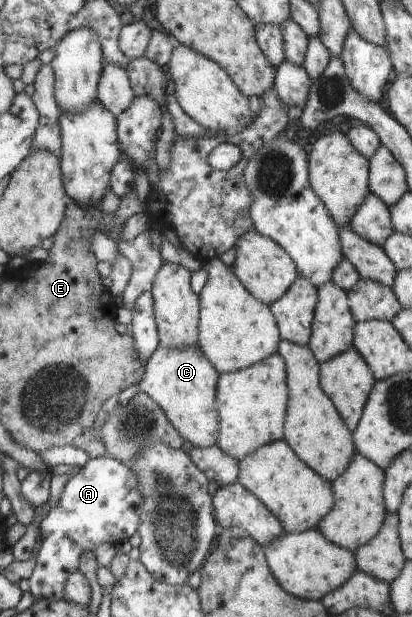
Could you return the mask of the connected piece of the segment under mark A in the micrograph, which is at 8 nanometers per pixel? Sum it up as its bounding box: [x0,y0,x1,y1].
[28,454,143,598]

